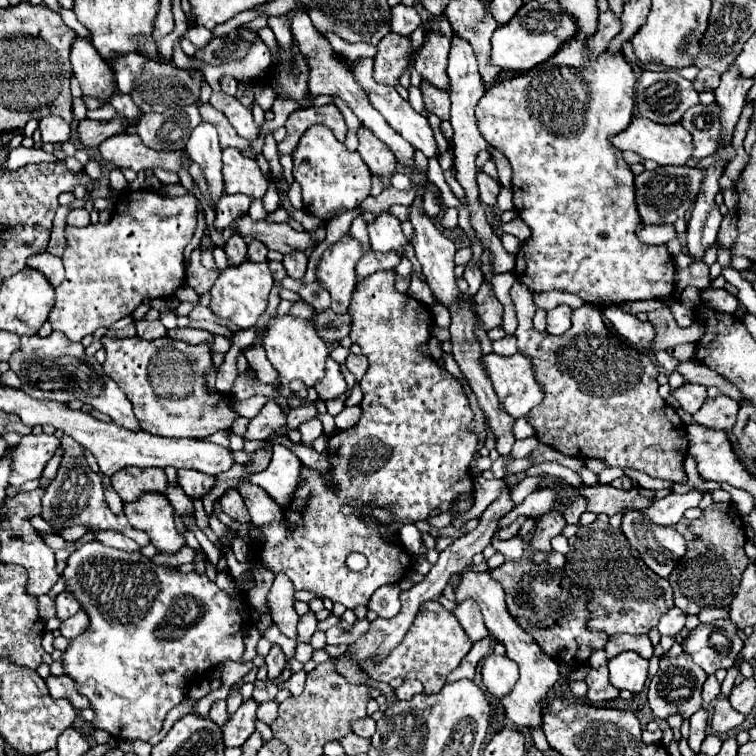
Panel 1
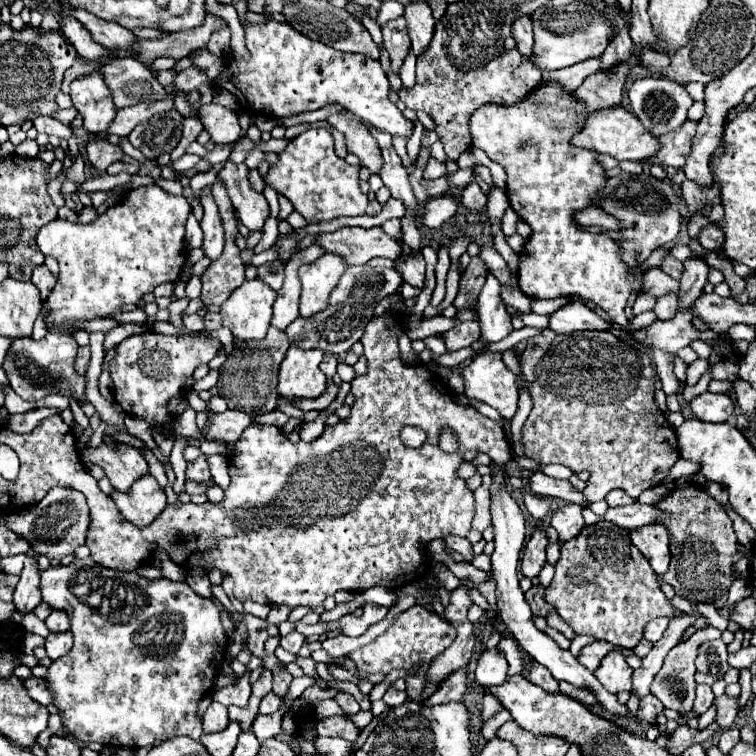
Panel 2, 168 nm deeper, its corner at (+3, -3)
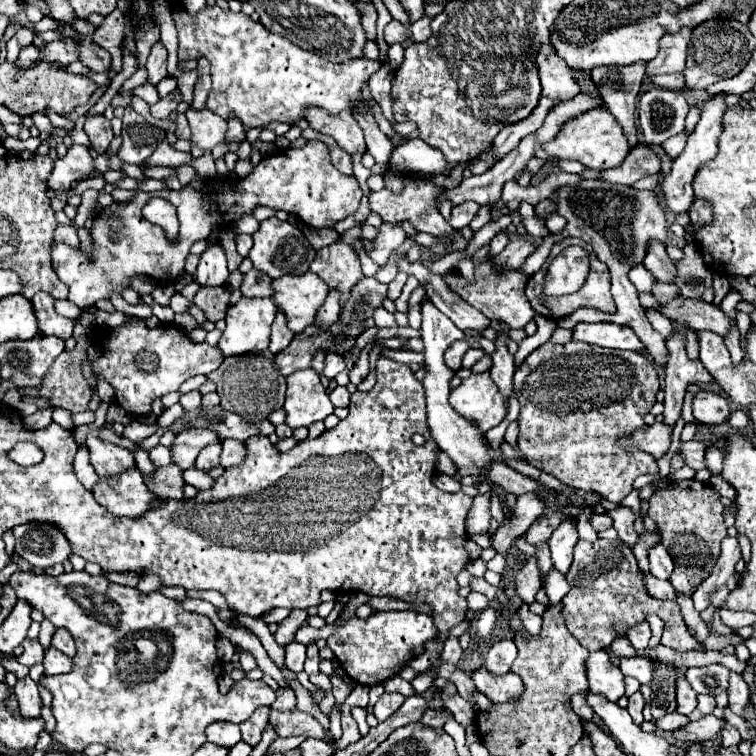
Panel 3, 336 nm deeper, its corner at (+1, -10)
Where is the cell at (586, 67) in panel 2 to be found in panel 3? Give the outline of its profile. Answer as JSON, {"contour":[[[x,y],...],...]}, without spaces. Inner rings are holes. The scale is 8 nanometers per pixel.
{"contour":[[[544,94],[540,96],[538,100],[538,106],[534,108],[534,112],[516,122],[516,124],[510,124],[510,126],[504,126],[504,130],[494,138],[494,150],[496,150],[496,158],[502,158],[506,156],[510,150],[514,150],[518,146],[518,142],[526,136],[526,134],[532,134],[534,130],[538,130],[546,118],[546,114],[554,108],[556,100],[552,98],[546,98]]]}

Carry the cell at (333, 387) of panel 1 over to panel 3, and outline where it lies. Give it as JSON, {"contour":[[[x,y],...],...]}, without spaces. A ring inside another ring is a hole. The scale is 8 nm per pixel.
{"contour":[[[330,354],[330,356],[326,356],[326,360],[324,360],[324,376],[326,378],[334,378],[338,372],[342,372],[346,368],[346,364],[344,364],[344,358],[340,356],[340,354]]]}

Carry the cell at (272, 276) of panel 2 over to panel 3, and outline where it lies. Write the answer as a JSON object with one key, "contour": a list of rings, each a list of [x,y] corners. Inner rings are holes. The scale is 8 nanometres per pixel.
{"contour":[[[252,268],[252,270],[246,272],[246,276],[244,276],[242,294],[244,294],[244,296],[250,296],[250,298],[252,298],[252,296],[266,296],[266,298],[270,298],[270,296],[274,294],[272,282],[274,282],[274,278],[270,278],[266,272]]]}

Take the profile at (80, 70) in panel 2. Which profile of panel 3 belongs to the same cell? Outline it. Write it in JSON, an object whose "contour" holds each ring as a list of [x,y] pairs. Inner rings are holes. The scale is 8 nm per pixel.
{"contour":[[[60,40],[46,43],[40,49],[38,60],[50,62],[52,64],[63,64],[63,62],[73,62],[78,58],[78,48],[72,40]]]}

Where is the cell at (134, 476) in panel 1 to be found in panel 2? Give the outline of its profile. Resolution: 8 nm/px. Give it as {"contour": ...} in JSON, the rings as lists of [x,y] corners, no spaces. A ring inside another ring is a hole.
{"contour":[[[100,443],[98,447],[88,449],[86,459],[104,469],[116,491],[128,491],[138,477],[148,473],[148,463],[140,451],[126,443],[120,443],[120,451],[112,451],[108,443]]]}

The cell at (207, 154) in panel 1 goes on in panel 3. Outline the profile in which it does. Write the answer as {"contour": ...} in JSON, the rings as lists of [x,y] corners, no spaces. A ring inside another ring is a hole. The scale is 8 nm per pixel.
{"contour":[[[220,242],[210,244],[204,254],[200,256],[196,282],[202,286],[220,286],[228,280],[228,268],[226,268],[226,252]]]}

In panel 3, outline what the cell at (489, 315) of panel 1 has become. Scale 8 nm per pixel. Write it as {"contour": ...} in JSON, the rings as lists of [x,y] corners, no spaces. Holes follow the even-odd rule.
{"contour":[[[458,340],[458,342],[454,342],[452,346],[448,346],[448,350],[444,352],[444,362],[446,362],[446,366],[450,368],[450,370],[460,370],[460,366],[462,366],[462,356],[466,354],[466,350],[470,350],[472,346],[466,342],[466,340]]]}

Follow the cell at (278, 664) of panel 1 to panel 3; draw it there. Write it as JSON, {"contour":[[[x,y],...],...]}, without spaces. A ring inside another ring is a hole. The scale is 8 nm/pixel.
{"contour":[[[260,706],[258,710],[254,710],[254,714],[240,722],[240,730],[242,730],[242,740],[248,742],[250,746],[256,746],[260,742],[260,734],[268,722],[270,716],[270,708],[268,706]]]}

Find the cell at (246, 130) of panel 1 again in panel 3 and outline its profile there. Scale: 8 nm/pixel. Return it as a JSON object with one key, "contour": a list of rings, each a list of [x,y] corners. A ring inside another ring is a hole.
{"contour":[[[188,110],[186,112],[190,130],[192,130],[192,144],[204,150],[212,150],[218,144],[226,142],[228,124],[214,114],[212,110]]]}

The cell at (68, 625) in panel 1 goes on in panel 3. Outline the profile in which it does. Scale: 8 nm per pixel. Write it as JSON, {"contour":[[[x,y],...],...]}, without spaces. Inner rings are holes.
{"contour":[[[50,646],[44,652],[44,662],[42,664],[44,664],[44,674],[64,674],[64,672],[72,670],[72,658],[62,654],[54,646]]]}

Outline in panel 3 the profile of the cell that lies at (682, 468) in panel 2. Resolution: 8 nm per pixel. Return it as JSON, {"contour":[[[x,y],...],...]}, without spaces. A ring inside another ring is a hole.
{"contour":[[[722,444],[720,446],[710,446],[706,450],[706,470],[712,476],[722,472]]]}

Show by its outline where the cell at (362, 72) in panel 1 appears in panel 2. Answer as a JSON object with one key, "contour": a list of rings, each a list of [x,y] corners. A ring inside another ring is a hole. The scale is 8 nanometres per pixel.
{"contour":[[[264,21],[246,23],[244,41],[252,59],[226,61],[222,73],[214,79],[218,89],[236,95],[242,109],[266,117],[290,117],[302,111],[316,111],[328,103],[338,103],[370,125],[390,135],[412,135],[412,123],[388,99],[390,83],[378,59],[358,53],[342,53],[316,43],[292,29],[288,23]]]}

